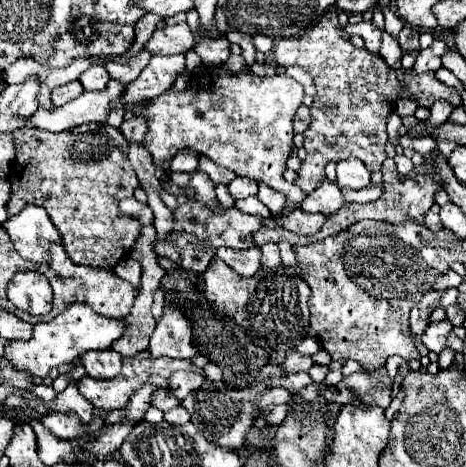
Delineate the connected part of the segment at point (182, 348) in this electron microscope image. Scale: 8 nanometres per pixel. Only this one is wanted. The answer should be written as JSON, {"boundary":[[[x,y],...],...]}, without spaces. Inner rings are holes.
{"boundary":[[[165,301],[163,315],[159,317],[153,337],[149,341],[151,355],[169,355],[179,359],[189,359],[199,355],[191,341],[191,323],[175,301]]]}

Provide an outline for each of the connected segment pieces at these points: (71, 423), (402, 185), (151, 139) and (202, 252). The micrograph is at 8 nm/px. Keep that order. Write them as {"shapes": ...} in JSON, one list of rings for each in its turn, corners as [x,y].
{"shapes":[[[[57,413],[57,415],[45,415],[41,417],[41,423],[53,431],[59,439],[71,439],[83,435],[81,421],[75,413]]],[[[393,159],[383,161],[381,173],[383,173],[383,193],[381,193],[379,199],[365,203],[365,205],[343,205],[335,215],[327,217],[325,225],[319,229],[319,233],[315,233],[311,237],[311,241],[321,241],[329,235],[337,235],[339,231],[351,227],[353,223],[357,223],[361,219],[379,219],[379,221],[387,221],[387,223],[393,223],[393,225],[399,225],[399,223],[405,223],[405,221],[421,221],[425,217],[425,213],[429,211],[429,207],[435,203],[433,201],[435,191],[441,189],[439,179],[431,177],[431,175],[417,175],[413,179],[401,179],[397,175],[397,167],[395,167]]],[[[219,63],[203,65],[185,91],[167,89],[161,97],[133,109],[133,113],[147,119],[147,135],[141,145],[151,153],[153,163],[163,173],[169,173],[169,165],[165,163],[171,163],[171,159],[187,147],[231,169],[239,177],[275,187],[289,201],[299,205],[307,195],[299,191],[297,185],[287,183],[283,171],[287,169],[285,163],[293,149],[293,117],[303,97],[303,85],[287,75],[261,79],[251,75],[251,71],[231,73],[225,63]]],[[[193,171],[193,173],[171,173],[169,181],[185,187],[185,189],[193,189],[195,191],[195,199],[187,199],[185,195],[179,195],[179,209],[175,211],[175,225],[173,231],[169,235],[169,239],[165,241],[155,241],[155,253],[159,257],[171,259],[173,263],[177,263],[179,267],[187,269],[187,271],[195,271],[195,273],[203,273],[207,269],[207,265],[211,263],[211,259],[215,257],[217,247],[231,247],[231,249],[247,249],[253,247],[253,233],[261,227],[263,217],[255,217],[255,215],[245,215],[239,209],[231,207],[231,209],[213,209],[211,203],[215,203],[215,187],[213,183],[209,183],[211,179],[207,179],[207,175],[203,175],[203,171]]]]}

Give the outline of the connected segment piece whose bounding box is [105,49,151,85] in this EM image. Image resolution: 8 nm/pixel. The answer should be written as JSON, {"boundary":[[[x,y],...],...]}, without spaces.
{"boundary":[[[141,49],[127,63],[113,63],[113,61],[109,61],[109,63],[105,63],[105,69],[109,71],[111,79],[117,79],[123,85],[127,85],[127,83],[131,83],[131,81],[135,81],[139,77],[139,73],[149,63],[149,59],[151,59],[151,53],[145,51],[145,49]]]}

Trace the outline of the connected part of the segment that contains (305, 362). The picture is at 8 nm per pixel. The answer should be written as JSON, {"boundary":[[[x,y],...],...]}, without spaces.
{"boundary":[[[293,351],[283,359],[283,363],[281,363],[283,371],[281,373],[289,375],[289,373],[297,373],[297,371],[309,371],[311,365],[313,365],[313,361],[309,355],[301,355],[301,353]]]}

